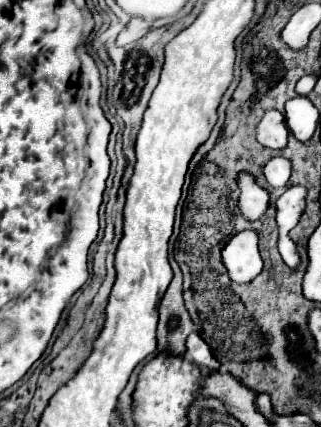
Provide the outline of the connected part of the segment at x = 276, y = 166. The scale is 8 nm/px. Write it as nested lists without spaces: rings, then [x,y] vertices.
[[[277,156],[277,158],[271,158],[271,160],[265,164],[263,174],[265,174],[267,182],[269,182],[273,188],[283,188],[283,186],[287,186],[287,180],[289,180],[291,176],[291,166],[293,166],[291,160]]]

